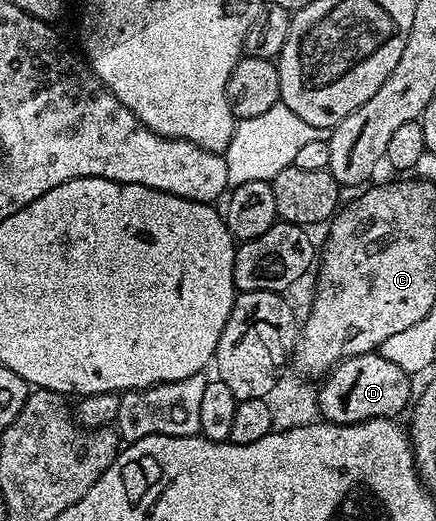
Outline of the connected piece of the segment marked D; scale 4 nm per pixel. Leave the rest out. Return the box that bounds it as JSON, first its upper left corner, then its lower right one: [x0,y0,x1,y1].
[317,352,412,426]

